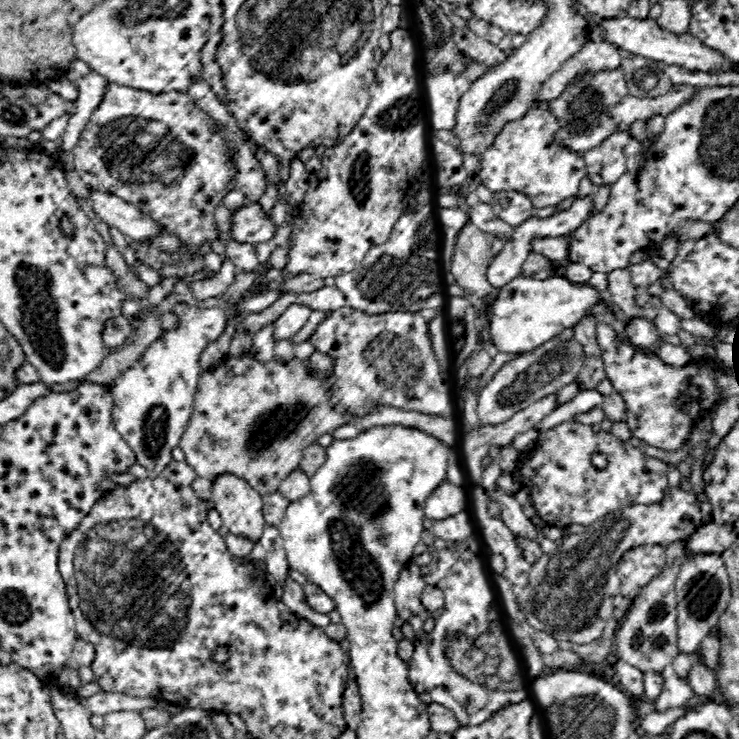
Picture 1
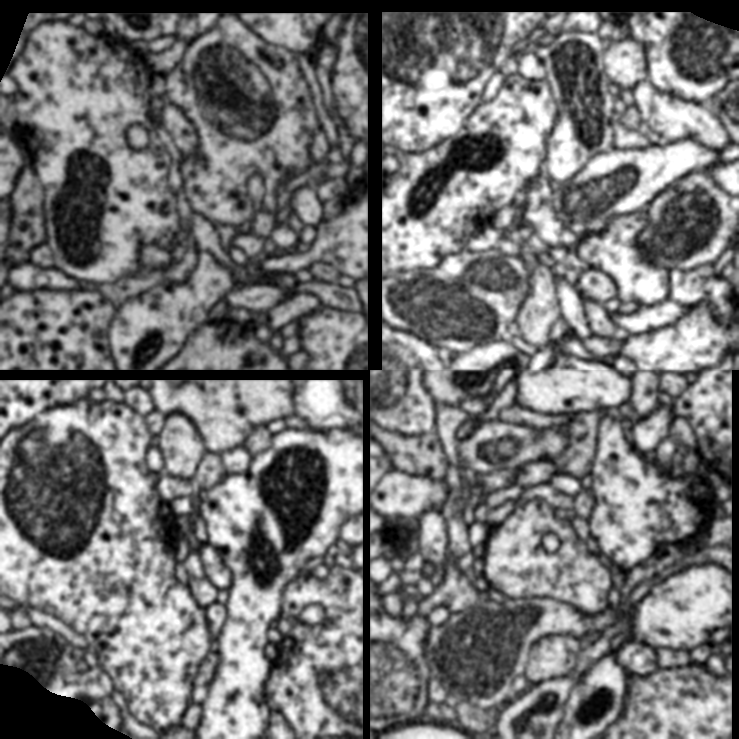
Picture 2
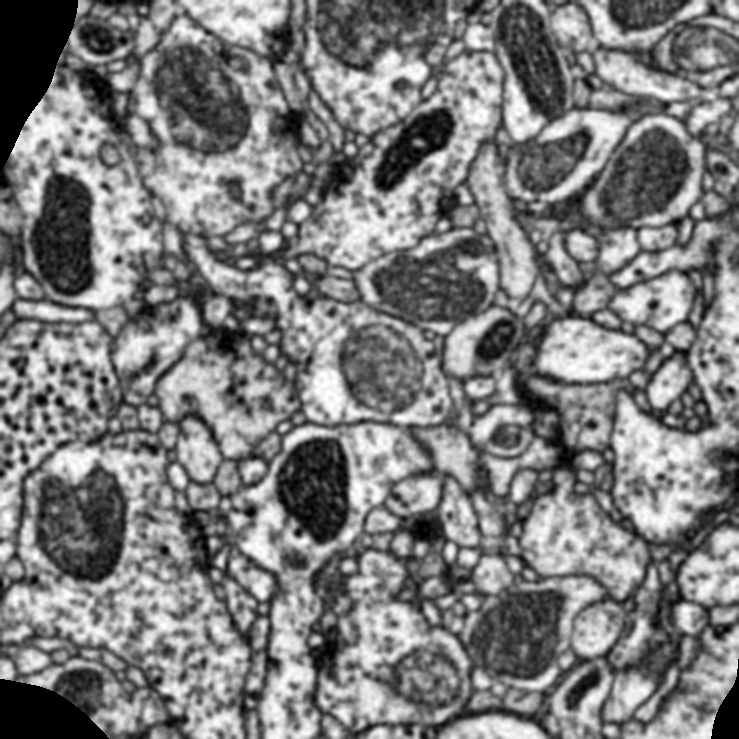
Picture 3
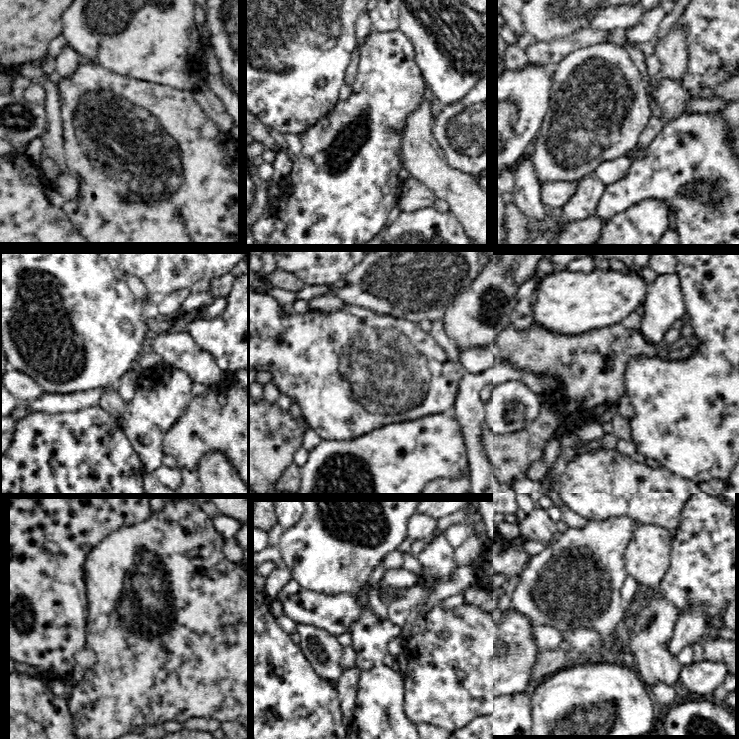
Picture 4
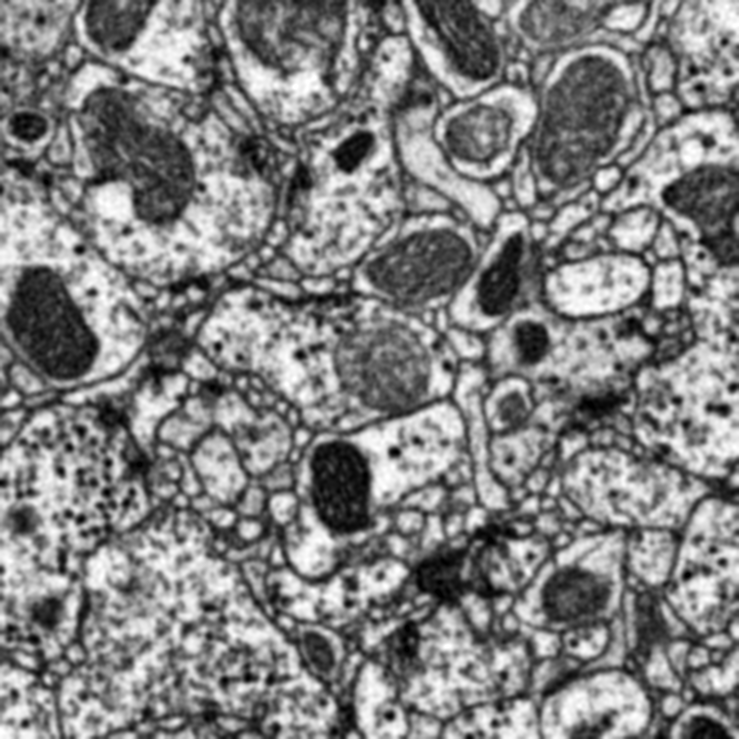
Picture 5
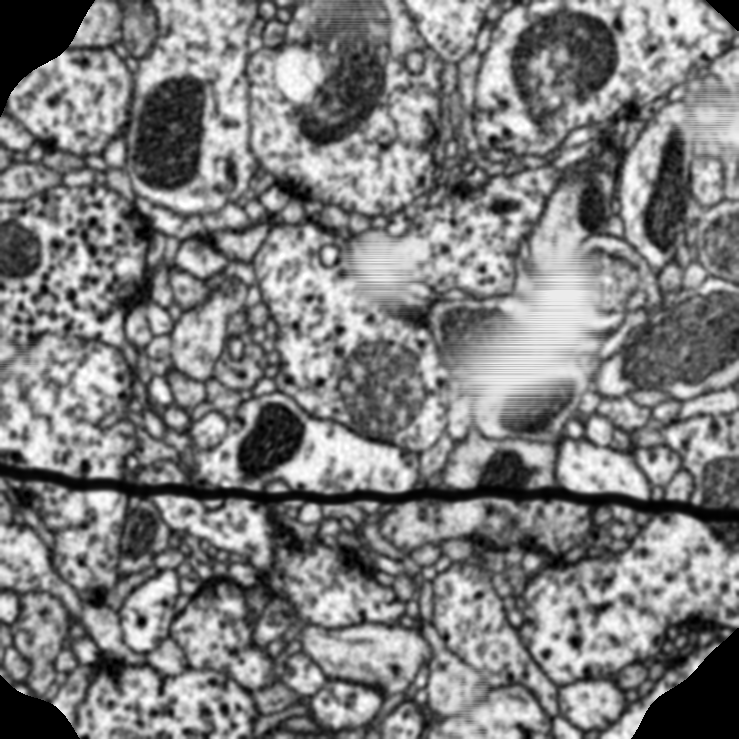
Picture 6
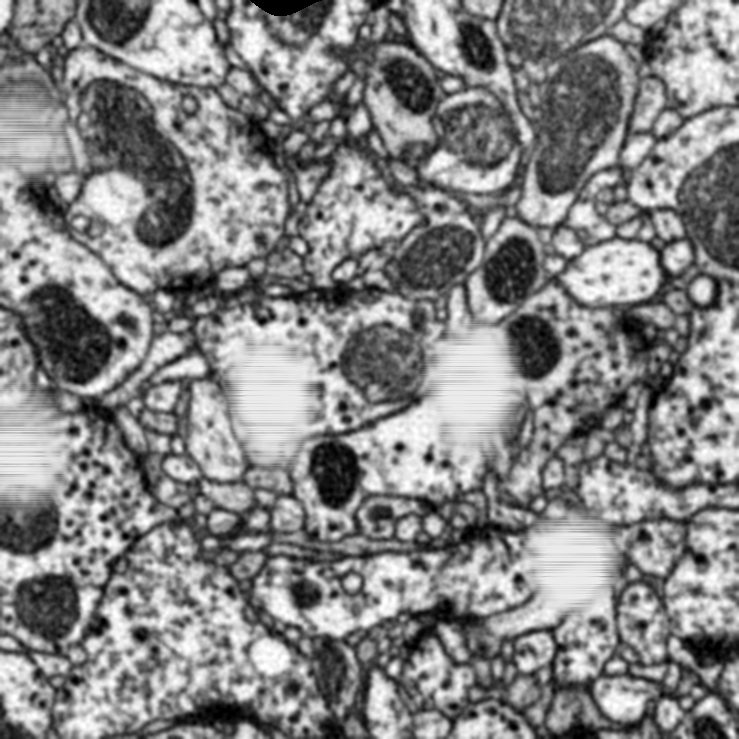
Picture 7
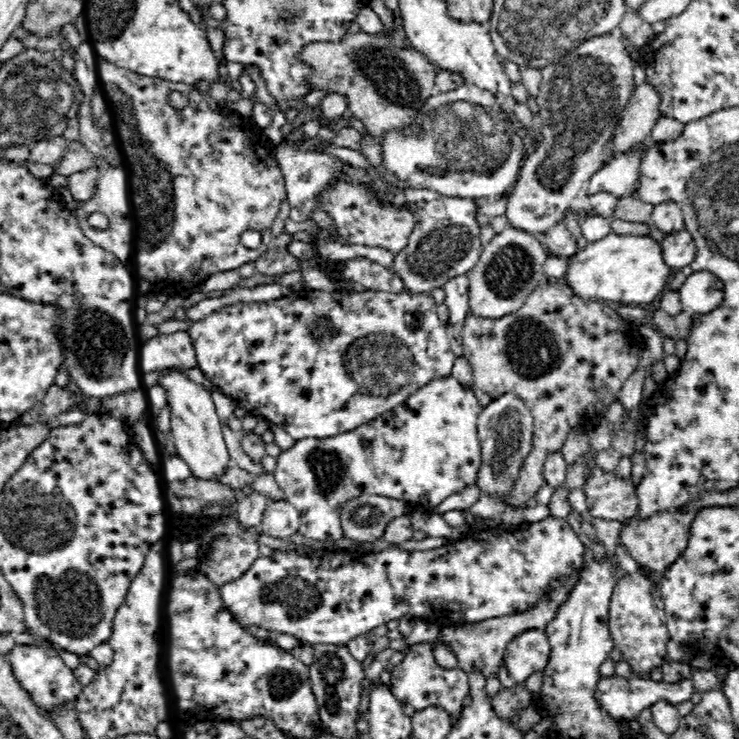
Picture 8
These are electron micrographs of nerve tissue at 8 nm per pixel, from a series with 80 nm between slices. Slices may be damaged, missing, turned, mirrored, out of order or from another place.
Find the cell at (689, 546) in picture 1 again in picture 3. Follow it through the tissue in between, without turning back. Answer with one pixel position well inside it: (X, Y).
(689, 619)

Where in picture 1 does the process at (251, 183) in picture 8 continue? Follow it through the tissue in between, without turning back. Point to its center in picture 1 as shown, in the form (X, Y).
(155, 150)

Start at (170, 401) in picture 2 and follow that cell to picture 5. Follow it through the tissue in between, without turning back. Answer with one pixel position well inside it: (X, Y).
(263, 438)

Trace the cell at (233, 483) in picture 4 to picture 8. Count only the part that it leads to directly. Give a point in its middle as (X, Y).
(198, 434)

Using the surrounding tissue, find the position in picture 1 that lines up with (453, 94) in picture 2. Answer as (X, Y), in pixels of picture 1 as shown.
(352, 71)

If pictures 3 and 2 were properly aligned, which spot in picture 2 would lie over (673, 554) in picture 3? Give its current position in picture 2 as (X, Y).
(639, 592)

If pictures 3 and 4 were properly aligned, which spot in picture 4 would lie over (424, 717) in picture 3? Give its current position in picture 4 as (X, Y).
(506, 687)

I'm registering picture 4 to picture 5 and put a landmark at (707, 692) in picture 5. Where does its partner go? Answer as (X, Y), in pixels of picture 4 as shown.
(702, 687)

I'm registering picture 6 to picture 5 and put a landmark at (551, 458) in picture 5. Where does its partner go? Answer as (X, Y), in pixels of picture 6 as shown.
(443, 543)

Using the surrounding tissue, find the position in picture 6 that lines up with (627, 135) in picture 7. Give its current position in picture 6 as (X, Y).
(717, 386)

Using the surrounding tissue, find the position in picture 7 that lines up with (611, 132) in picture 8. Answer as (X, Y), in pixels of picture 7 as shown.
(614, 132)

